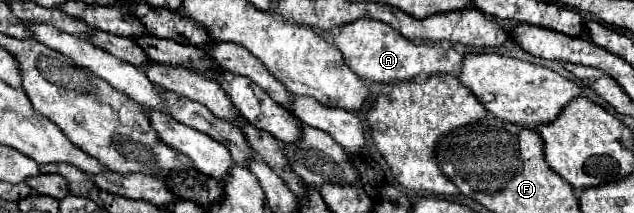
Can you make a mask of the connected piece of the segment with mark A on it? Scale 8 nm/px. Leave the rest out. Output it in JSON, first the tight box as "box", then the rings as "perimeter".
{"box":[335,19,463,83],"perimeter":[[[359,19],[341,27],[335,37],[335,45],[343,53],[345,63],[363,79],[373,83],[397,83],[397,81],[415,81],[419,77],[431,77],[439,73],[459,73],[463,67],[463,53],[455,47],[443,47],[439,43],[415,43],[397,33],[391,25],[375,19]]]}

